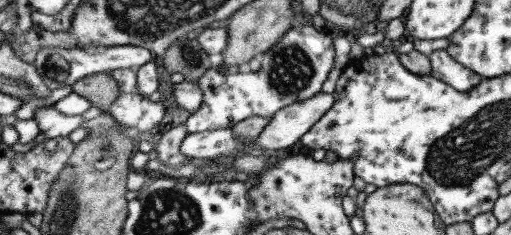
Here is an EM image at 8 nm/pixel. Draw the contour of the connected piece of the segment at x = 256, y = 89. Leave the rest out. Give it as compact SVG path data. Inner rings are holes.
M298 25L288 29L278 45L268 49L262 57L260 71L250 72L243 68L238 73L222 75L218 70L208 69L195 82L203 92L198 110L191 112L187 122L187 132L200 133L213 129L224 129L247 117L272 117L287 105L314 97L322 91L322 86L335 66L333 35L317 31L312 25Z

